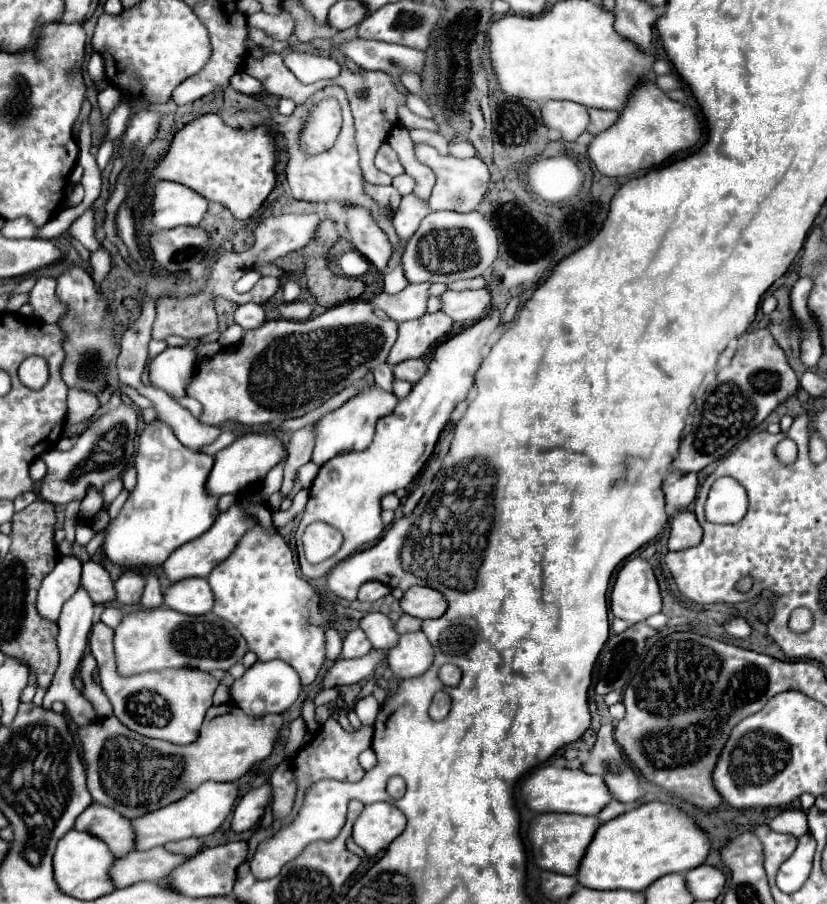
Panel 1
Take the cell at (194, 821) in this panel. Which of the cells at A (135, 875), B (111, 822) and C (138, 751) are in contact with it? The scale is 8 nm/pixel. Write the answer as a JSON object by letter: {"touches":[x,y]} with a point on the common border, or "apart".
{"A":{"touches":[150,849]},"B":{"touches":[135,835]},"C":{"touches":[182,797]}}

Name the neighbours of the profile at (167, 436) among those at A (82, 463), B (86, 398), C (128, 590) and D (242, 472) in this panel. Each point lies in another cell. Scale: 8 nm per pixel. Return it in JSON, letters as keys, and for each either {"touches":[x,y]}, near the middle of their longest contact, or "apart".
{"A":{"touches":[136,446]},"B":"apart","C":{"touches":[132,568]},"D":{"touches":[206,481]}}

